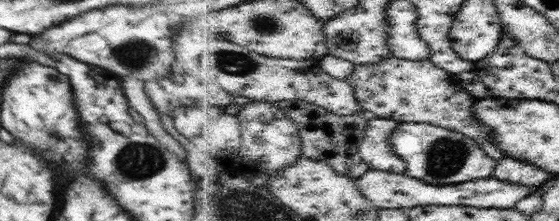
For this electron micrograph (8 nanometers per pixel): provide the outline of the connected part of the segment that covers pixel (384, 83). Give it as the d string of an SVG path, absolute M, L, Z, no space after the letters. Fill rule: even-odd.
M395 57L377 66L356 66L352 84L356 87L362 108L371 115L395 119L400 123L431 123L461 131L478 140L491 158L498 162L506 158L505 151L492 136L492 128L482 124L476 116L474 106L478 100L461 87L457 74L439 67L432 60L413 61Z

